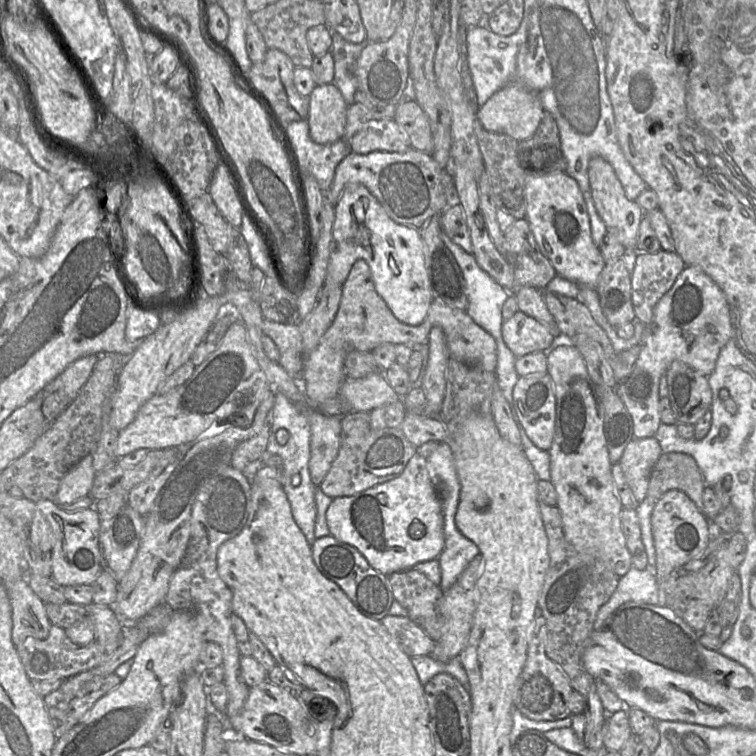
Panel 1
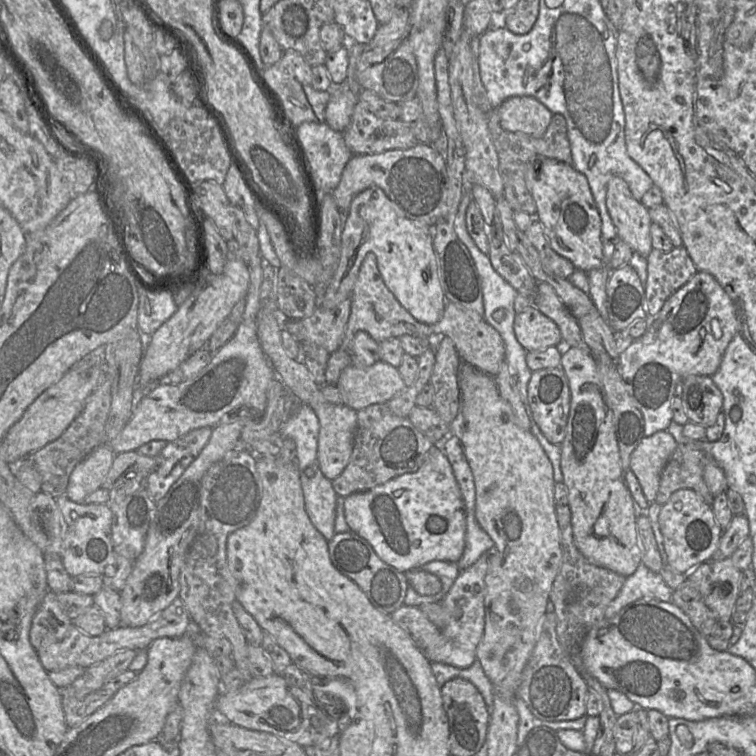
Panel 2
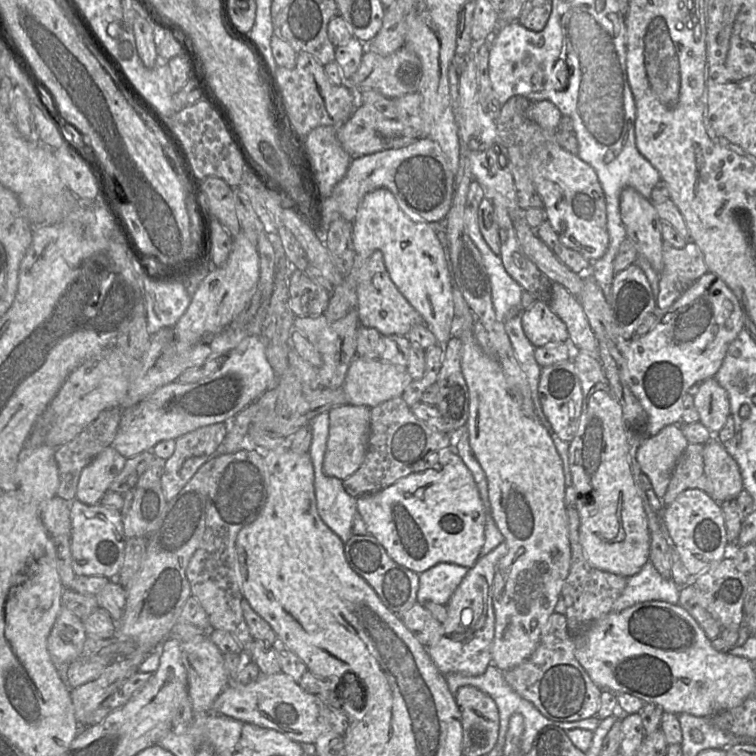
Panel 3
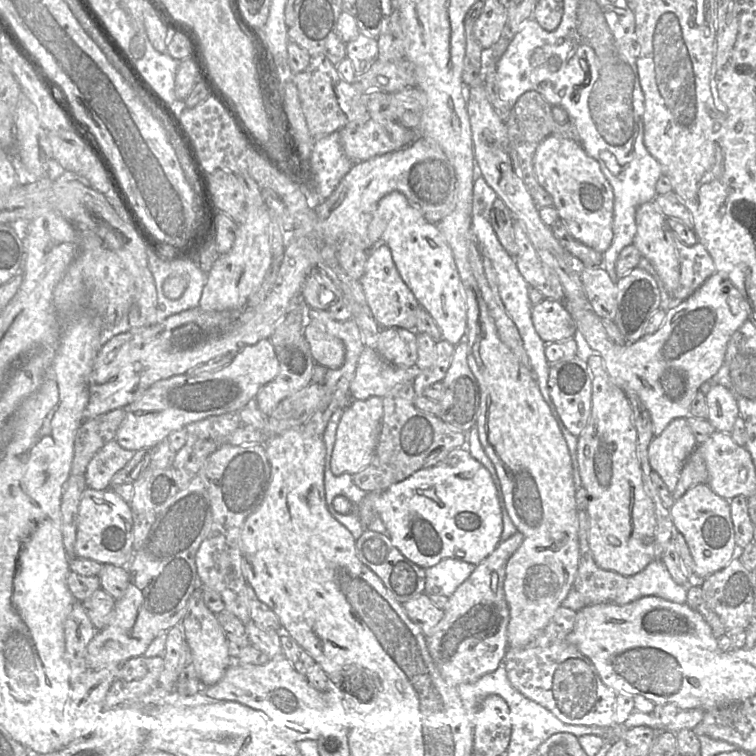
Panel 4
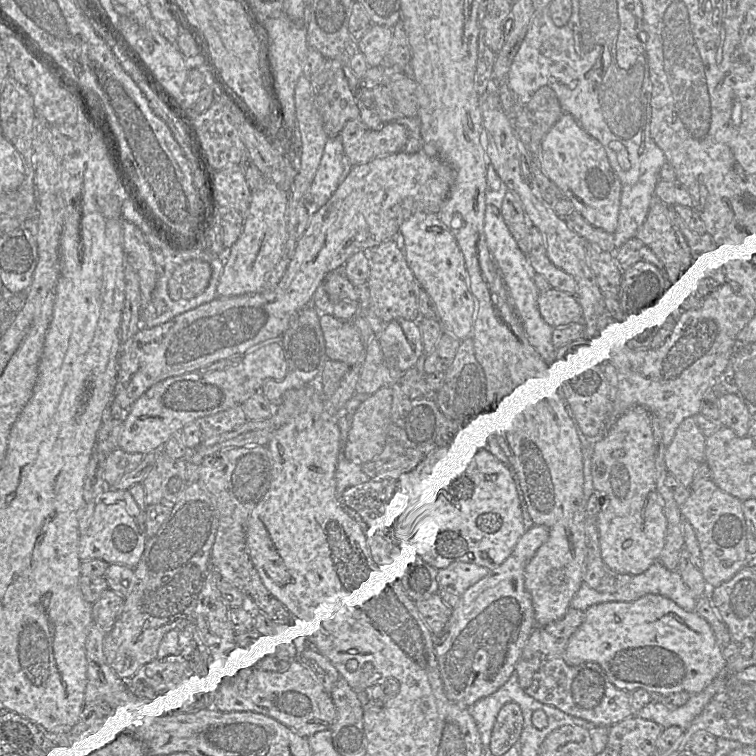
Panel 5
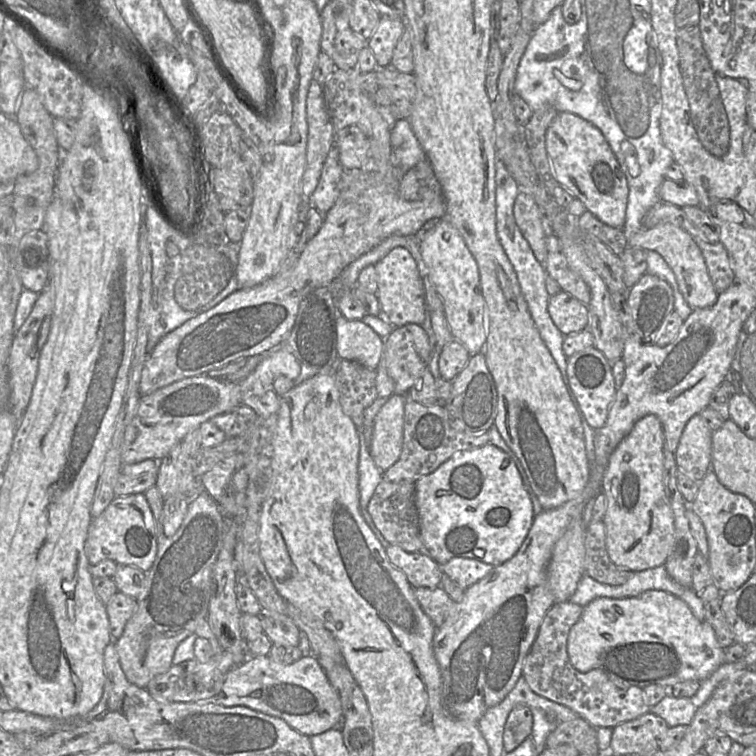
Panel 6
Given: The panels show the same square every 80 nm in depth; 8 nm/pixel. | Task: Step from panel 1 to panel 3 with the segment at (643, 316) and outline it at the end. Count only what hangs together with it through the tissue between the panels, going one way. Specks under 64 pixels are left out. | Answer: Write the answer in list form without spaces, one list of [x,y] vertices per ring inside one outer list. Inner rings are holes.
[[[689,241],[682,248],[663,245],[663,269],[659,273],[659,291],[656,296],[656,310],[671,306],[696,280],[708,272],[703,253],[695,242]]]

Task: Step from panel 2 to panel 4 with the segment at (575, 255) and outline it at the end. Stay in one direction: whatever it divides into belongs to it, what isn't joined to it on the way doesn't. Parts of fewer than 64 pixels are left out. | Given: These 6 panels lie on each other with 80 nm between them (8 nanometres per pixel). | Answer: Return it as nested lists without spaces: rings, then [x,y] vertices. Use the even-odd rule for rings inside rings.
[[[549,135],[538,145],[534,154],[534,171],[538,183],[551,195],[553,205],[569,235],[582,244],[604,253],[613,239],[613,189],[604,176],[600,163],[590,157],[580,142],[560,135]]]

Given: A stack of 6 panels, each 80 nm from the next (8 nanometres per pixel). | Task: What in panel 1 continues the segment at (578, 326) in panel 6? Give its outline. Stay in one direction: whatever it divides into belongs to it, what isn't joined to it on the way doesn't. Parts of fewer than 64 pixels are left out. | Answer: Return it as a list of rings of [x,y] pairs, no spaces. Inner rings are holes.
[[[520,311],[502,324],[503,341],[517,358],[549,351],[554,337],[559,334],[555,328],[549,328]]]

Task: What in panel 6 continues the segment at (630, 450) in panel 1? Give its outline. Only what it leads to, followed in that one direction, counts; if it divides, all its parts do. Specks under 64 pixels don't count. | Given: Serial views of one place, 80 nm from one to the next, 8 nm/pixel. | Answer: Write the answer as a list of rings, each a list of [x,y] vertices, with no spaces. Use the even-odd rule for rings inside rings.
[[[699,414],[690,418],[683,430],[679,444],[674,453],[679,473],[683,473],[698,481],[704,478],[705,474],[711,468],[712,435],[713,431],[709,429],[704,419]]]

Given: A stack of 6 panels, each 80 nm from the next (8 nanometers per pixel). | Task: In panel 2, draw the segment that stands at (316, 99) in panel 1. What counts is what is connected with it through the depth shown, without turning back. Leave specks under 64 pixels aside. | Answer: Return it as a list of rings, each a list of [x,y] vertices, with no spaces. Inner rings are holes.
[[[345,81],[332,83],[327,91],[330,97],[325,109],[324,123],[332,130],[343,134],[359,101],[358,96],[351,91]]]

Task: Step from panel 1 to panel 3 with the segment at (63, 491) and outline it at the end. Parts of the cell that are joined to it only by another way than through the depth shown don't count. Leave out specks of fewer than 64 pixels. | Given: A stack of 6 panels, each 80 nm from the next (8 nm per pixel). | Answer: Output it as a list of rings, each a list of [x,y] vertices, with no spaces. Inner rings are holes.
[[[111,446],[102,450],[82,470],[75,499],[87,505],[100,505],[100,500],[124,468],[126,460]]]

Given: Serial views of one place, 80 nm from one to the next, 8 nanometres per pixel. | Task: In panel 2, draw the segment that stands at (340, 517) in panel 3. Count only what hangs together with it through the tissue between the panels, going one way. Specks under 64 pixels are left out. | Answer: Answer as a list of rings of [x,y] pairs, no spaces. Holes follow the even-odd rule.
[[[306,468],[308,477],[300,478],[306,512],[314,527],[330,540],[335,534],[336,506],[338,495],[332,480],[327,479],[320,468]]]

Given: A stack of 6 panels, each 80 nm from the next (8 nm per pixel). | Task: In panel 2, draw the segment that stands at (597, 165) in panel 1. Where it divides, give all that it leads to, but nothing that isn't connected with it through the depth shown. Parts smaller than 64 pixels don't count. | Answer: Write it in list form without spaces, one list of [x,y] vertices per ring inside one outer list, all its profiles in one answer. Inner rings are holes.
[[[618,175],[607,183],[606,207],[618,238],[647,257],[652,251],[649,209],[633,197],[628,184]]]

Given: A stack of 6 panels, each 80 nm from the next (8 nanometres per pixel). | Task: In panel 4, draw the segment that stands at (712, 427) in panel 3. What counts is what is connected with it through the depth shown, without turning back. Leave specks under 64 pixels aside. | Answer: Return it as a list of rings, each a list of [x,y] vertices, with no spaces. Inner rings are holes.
[[[708,385],[704,389],[709,408],[707,420],[716,431],[730,433],[739,417],[739,407],[734,395],[722,385]]]

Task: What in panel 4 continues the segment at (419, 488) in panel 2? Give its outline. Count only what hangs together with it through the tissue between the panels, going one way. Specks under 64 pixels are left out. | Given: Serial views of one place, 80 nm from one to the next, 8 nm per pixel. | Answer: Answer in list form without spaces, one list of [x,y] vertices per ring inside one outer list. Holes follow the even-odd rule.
[[[465,448],[442,451],[429,458],[436,458],[436,465],[423,467],[381,493],[367,494],[372,498],[374,514],[369,529],[386,533],[404,557],[425,570],[444,559],[457,559],[477,566],[501,542],[503,507],[497,485],[490,471]]]

